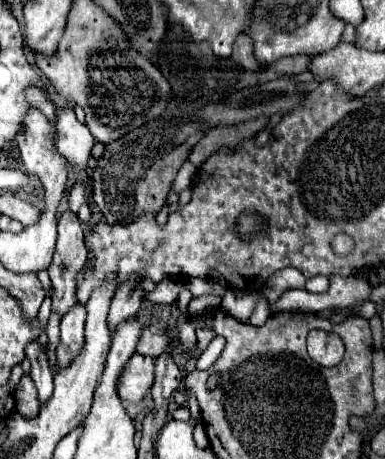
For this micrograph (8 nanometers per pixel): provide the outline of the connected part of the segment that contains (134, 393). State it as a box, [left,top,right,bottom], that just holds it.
[117,353,153,401]

